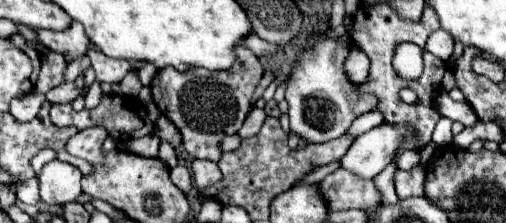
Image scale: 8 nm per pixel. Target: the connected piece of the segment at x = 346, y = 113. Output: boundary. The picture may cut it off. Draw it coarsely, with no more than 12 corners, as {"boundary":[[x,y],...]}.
{"boundary":[[318,34],[290,74],[290,128],[340,138],[374,96],[342,68],[348,48]]}

